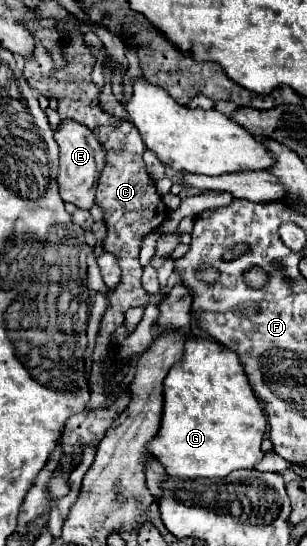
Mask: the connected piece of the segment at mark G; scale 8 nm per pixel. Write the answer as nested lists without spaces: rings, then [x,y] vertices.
[[[188,338],[186,342],[186,348],[184,348],[184,356],[178,364],[172,366],[172,370],[168,372],[166,380],[164,380],[164,414],[162,414],[162,426],[160,426],[160,432],[156,436],[156,440],[152,440],[148,444],[148,450],[160,460],[160,464],[166,468],[168,476],[176,476],[176,478],[226,478],[228,474],[232,474],[234,470],[242,470],[242,468],[254,468],[260,460],[262,460],[262,438],[264,438],[264,430],[268,426],[268,420],[266,420],[266,414],[260,406],[260,402],[256,400],[254,392],[252,392],[252,386],[248,382],[248,376],[244,372],[244,366],[240,364],[238,360],[238,354],[232,352],[230,348],[222,346],[220,342],[216,340],[208,340],[208,338]]]

